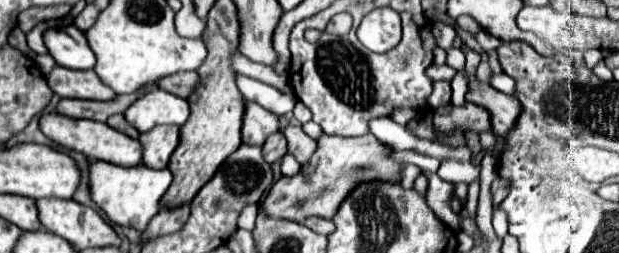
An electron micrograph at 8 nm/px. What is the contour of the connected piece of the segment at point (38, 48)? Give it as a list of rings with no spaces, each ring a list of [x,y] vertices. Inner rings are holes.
[[[62,18],[56,21],[46,21],[46,23],[40,23],[38,27],[34,27],[26,37],[28,37],[28,47],[34,51],[34,53],[38,53],[38,55],[46,55],[48,53],[48,49],[46,49],[46,45],[44,45],[44,31],[46,29],[50,29],[50,27],[62,26]]]

